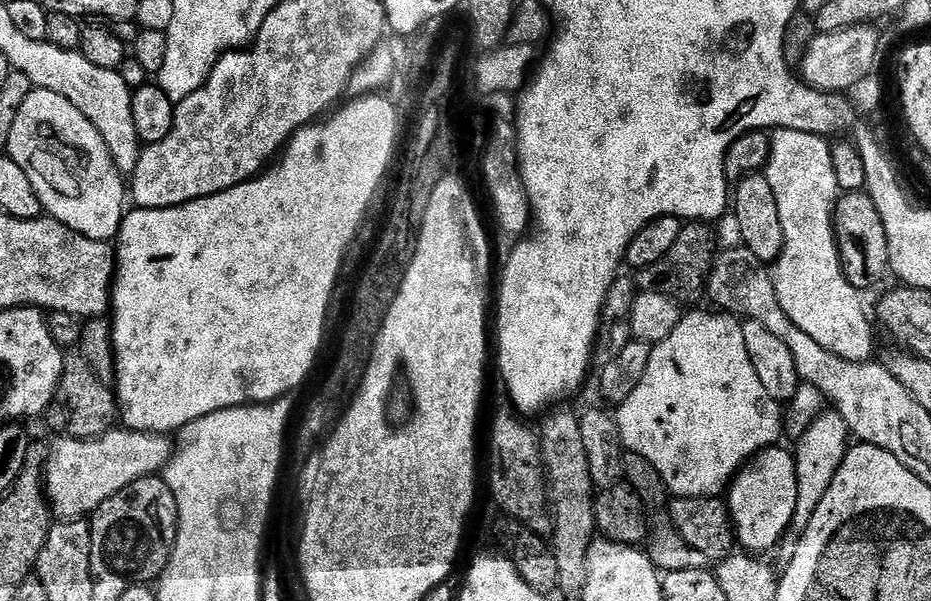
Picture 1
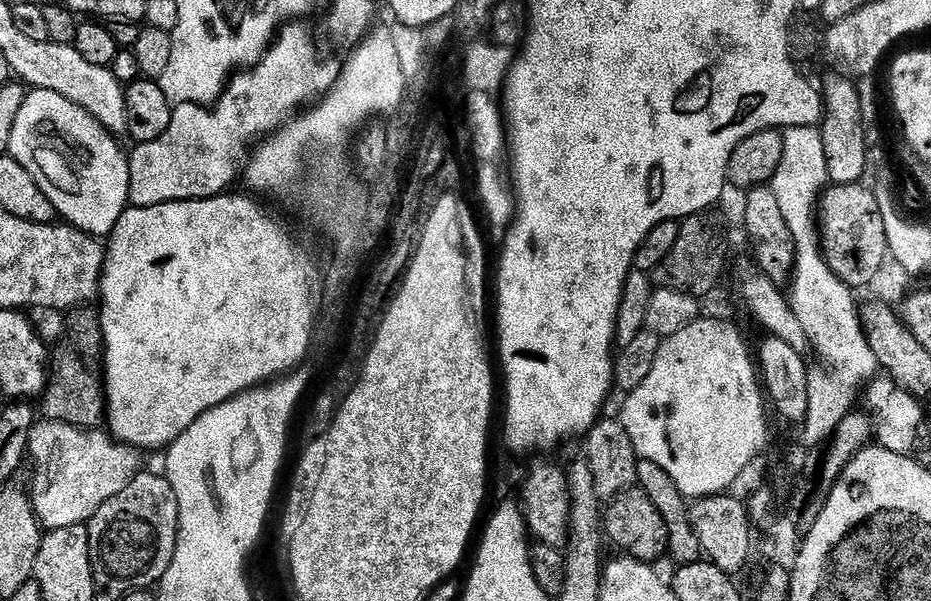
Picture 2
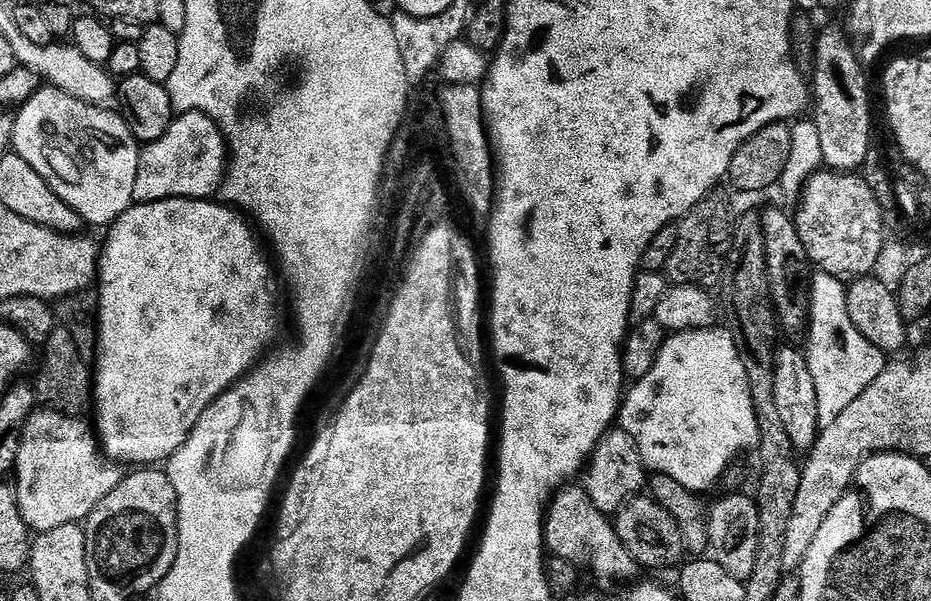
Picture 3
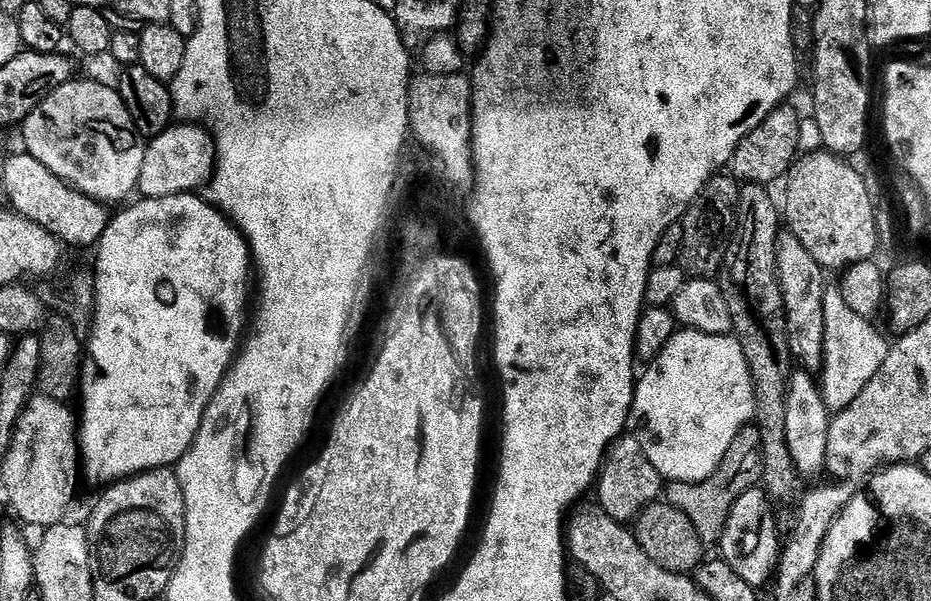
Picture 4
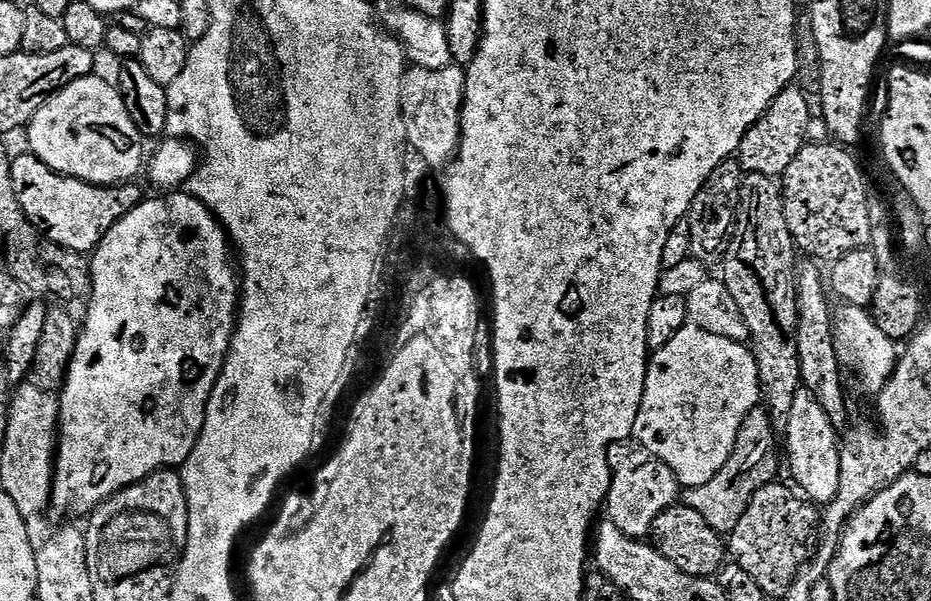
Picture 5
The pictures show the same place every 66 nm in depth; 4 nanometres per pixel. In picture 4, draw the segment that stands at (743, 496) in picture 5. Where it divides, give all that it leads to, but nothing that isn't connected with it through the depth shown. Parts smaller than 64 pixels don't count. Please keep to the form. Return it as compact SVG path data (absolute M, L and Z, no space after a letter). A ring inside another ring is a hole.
M749 426L738 434L738 438L730 446L726 458L720 463L720 468L709 480L701 484L672 482L666 488L667 503L674 505L679 512L686 514L690 522L694 522L694 530L704 539L705 545L716 546L720 543L720 535L728 521L736 499L747 492L750 481L746 477L758 468L758 453L761 451L760 433L755 427Z

